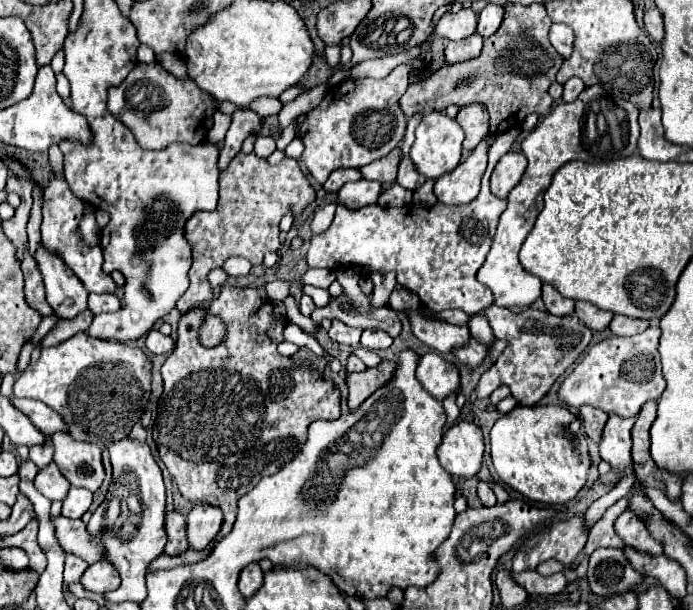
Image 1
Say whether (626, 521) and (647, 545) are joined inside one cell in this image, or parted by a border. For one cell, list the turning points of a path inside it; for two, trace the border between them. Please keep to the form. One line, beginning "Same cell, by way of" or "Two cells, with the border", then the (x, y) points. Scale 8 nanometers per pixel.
Same cell, by way of (629, 538)

